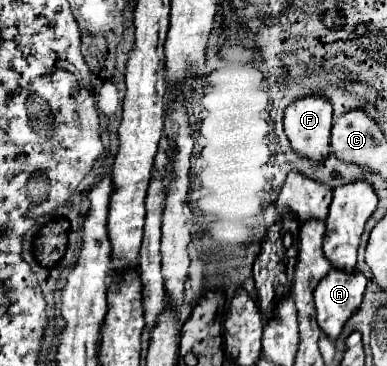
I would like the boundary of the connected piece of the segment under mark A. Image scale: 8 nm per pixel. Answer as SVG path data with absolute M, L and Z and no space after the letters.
M334 268L318 282L314 290L318 324L330 340L338 338L350 314L360 306L366 282L366 276L358 270L354 274L342 274L342 270Z

